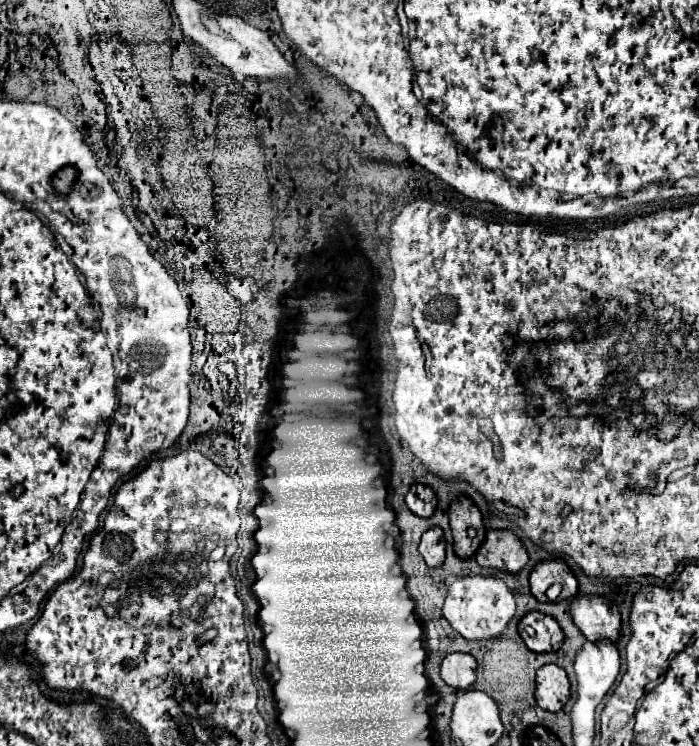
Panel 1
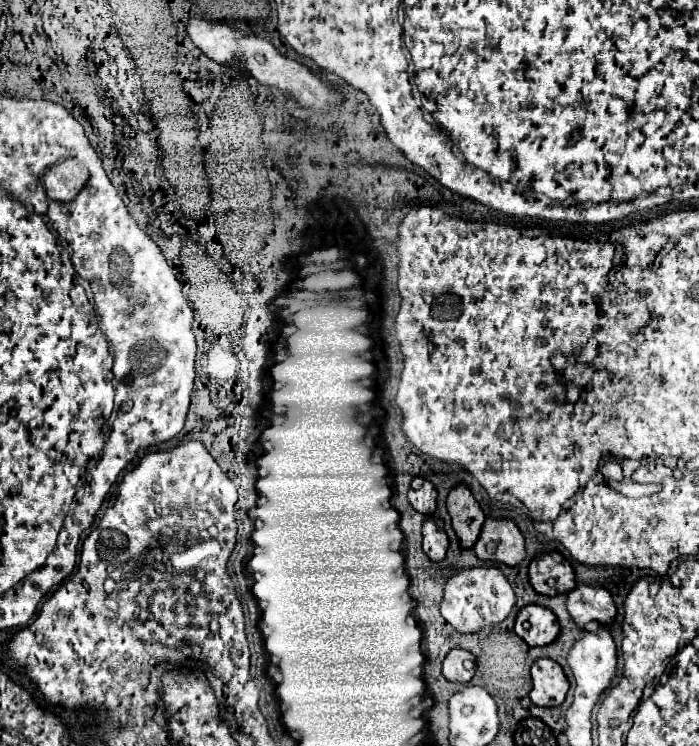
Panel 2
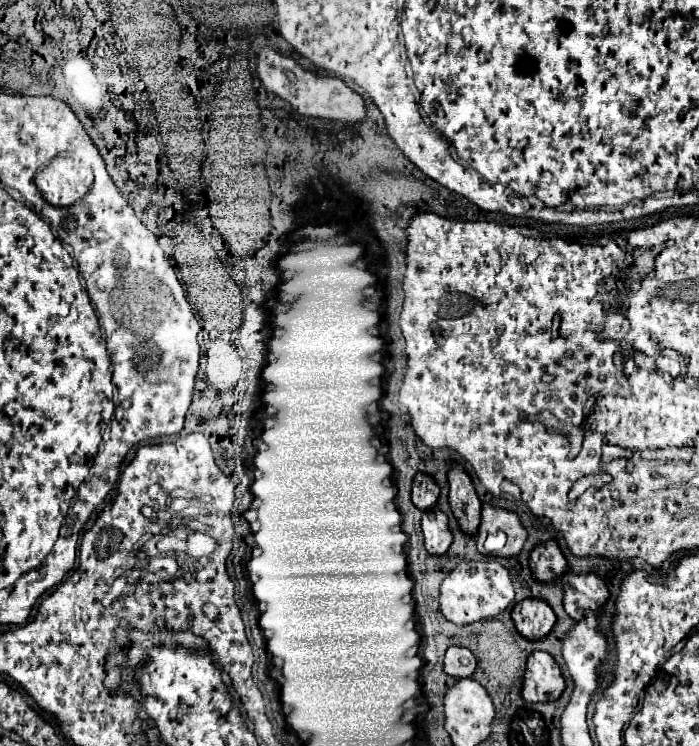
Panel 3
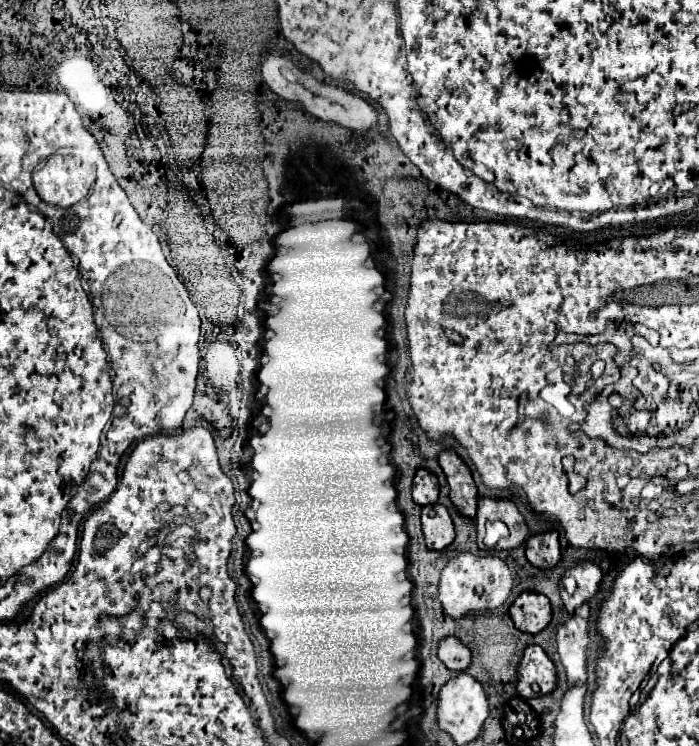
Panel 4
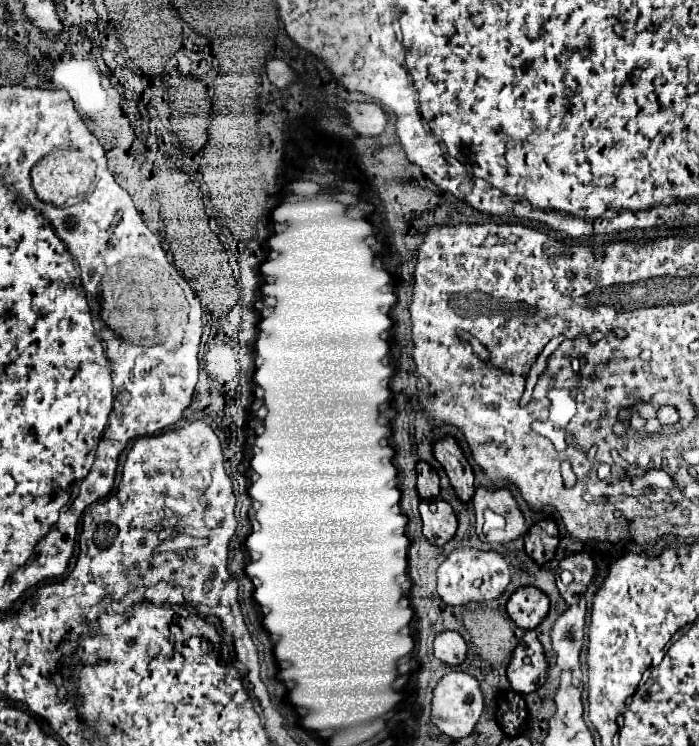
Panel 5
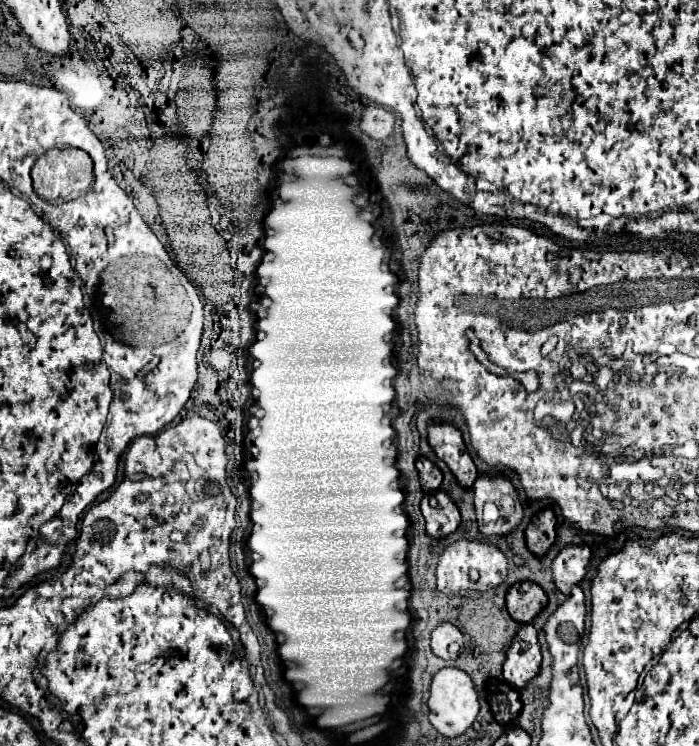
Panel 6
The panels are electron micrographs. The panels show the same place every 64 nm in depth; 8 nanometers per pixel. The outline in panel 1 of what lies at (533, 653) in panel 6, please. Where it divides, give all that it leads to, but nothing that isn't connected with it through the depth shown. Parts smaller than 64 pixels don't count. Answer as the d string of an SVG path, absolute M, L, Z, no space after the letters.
M544 664L536 672L536 692L534 698L540 708L548 712L558 712L570 696L570 684L564 668L556 664Z

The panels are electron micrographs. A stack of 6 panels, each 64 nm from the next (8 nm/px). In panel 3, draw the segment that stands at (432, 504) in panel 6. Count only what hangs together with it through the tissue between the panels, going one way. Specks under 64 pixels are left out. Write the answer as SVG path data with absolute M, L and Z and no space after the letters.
M432 508L424 512L422 532L424 532L424 546L430 554L444 554L452 544L448 516L440 508Z

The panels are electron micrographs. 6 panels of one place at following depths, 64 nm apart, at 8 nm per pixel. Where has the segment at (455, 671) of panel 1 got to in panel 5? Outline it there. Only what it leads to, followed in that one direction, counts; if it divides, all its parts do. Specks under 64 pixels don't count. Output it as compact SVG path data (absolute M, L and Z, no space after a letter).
M446 630L446 632L440 632L436 638L434 638L434 656L450 666L458 666L464 662L464 656L466 656L466 642L464 638L454 632L454 630Z

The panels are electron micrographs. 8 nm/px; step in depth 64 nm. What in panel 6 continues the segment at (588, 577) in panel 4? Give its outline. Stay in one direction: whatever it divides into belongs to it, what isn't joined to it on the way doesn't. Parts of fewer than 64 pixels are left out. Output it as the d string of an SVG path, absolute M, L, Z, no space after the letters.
M564 546L552 562L554 584L558 586L558 590L568 594L572 584L580 584L580 580L586 574L588 562L590 562L588 546Z

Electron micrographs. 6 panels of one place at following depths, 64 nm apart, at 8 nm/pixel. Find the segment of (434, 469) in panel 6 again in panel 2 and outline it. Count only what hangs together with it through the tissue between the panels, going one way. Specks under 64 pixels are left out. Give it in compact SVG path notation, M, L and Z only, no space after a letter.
M414 476L410 492L408 492L408 502L412 504L412 508L416 508L422 514L432 514L436 510L436 488L430 480L422 478L422 476Z

